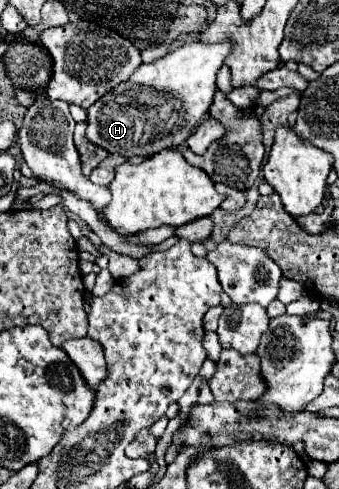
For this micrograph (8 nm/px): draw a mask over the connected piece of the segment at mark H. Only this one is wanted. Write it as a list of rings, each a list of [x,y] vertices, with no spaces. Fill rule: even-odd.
[[[196,41],[190,45],[182,45],[180,49],[152,63],[142,63],[130,75],[126,85],[118,85],[106,95],[110,99],[102,97],[102,101],[96,101],[88,109],[86,139],[106,149],[108,153],[118,153],[124,157],[146,157],[162,149],[176,149],[206,117],[212,95],[216,93],[216,73],[228,53],[228,41],[220,45],[206,45]],[[130,85],[150,85],[150,89],[158,89],[158,93],[170,93],[172,99],[152,99],[152,105],[140,105],[136,99],[126,99],[126,87]]]

